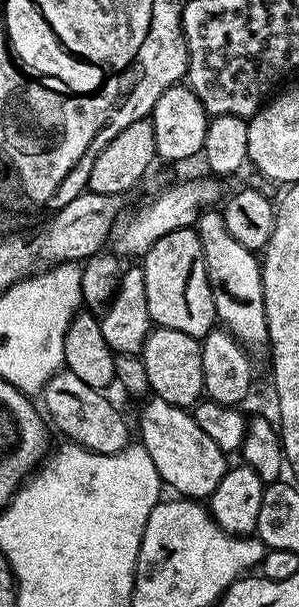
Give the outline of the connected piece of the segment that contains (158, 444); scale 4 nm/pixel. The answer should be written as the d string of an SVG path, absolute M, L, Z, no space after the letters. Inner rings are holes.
M157 396L151 397L151 402L142 410L141 445L146 447L148 456L152 456L152 464L156 464L156 472L162 477L163 483L170 486L175 495L187 496L195 500L209 499L210 493L220 484L220 480L228 469L227 451L222 450L206 433L200 432L200 424L196 424L193 413L181 406L174 406Z

